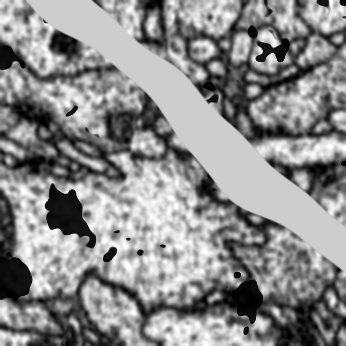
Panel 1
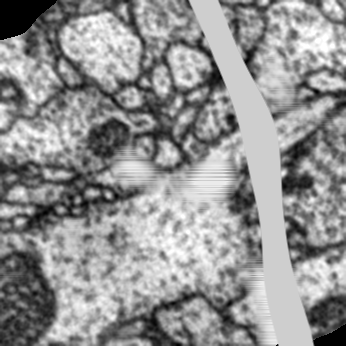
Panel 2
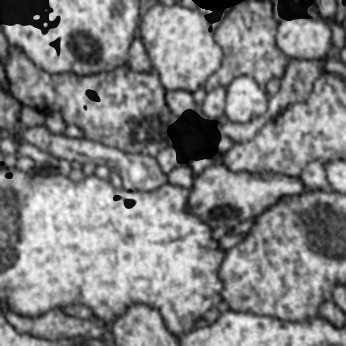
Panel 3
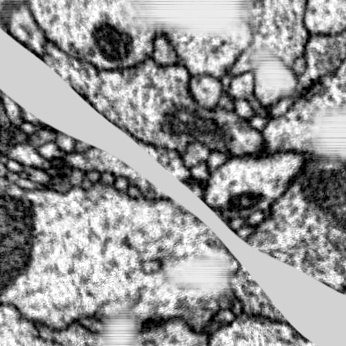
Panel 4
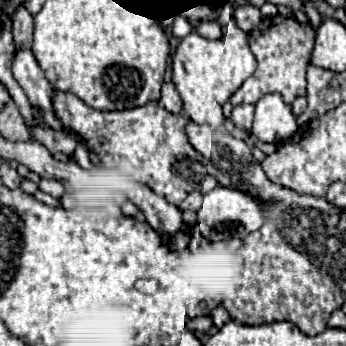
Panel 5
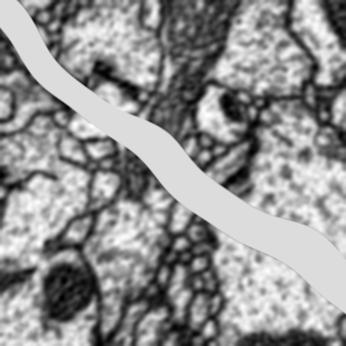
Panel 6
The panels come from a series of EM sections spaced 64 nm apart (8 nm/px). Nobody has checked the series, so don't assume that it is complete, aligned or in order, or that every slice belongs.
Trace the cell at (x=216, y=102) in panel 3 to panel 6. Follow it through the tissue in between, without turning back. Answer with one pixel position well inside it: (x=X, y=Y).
(x=95, y=150)

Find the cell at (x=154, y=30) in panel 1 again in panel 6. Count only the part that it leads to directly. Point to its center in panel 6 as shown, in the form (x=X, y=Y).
(x=76, y=232)

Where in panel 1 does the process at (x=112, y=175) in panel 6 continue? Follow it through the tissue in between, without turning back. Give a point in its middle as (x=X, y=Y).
(x=204, y=50)

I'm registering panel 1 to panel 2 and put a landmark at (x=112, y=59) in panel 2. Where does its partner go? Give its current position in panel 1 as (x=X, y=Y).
(x=210, y=10)

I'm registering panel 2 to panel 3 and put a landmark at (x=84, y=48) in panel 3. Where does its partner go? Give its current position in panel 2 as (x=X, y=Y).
(x=18, y=96)

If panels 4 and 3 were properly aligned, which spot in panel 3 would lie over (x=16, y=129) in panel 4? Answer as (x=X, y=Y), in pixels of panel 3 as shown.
(x=9, y=109)

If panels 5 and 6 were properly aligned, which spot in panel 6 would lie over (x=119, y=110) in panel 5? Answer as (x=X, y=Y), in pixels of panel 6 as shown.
(x=91, y=288)

